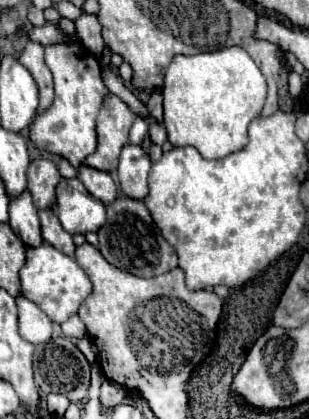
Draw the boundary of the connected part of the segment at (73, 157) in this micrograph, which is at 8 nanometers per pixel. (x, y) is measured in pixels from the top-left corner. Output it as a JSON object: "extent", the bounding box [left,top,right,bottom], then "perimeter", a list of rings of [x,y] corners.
{"extent":[30,42,108,166],"perimeter":[[[80,42],[46,46],[46,64],[54,76],[54,102],[38,114],[30,126],[30,140],[46,152],[66,158],[72,166],[80,166],[86,156],[96,150],[96,116],[108,88],[100,76],[98,58]]]}

